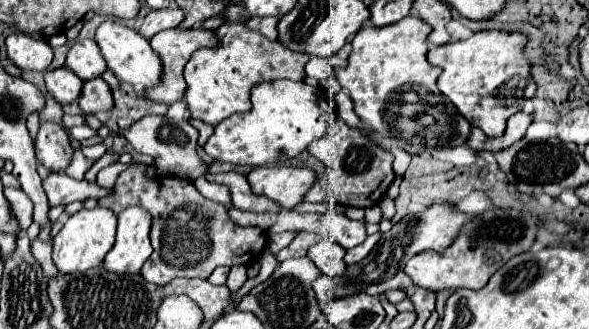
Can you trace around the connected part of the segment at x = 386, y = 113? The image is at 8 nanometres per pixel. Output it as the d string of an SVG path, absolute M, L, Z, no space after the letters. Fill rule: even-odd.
M408 16L386 28L362 28L352 40L352 52L346 68L336 68L336 76L344 90L350 92L354 112L382 138L392 140L408 154L434 154L440 148L454 148L466 144L472 124L456 110L456 106L438 90L436 80L440 68L426 60L428 34L432 28L420 18ZM394 90L418 90L424 98L406 106L404 114L400 104L394 112Z

